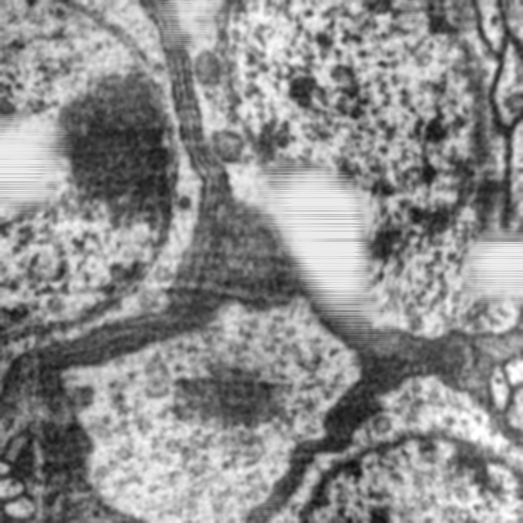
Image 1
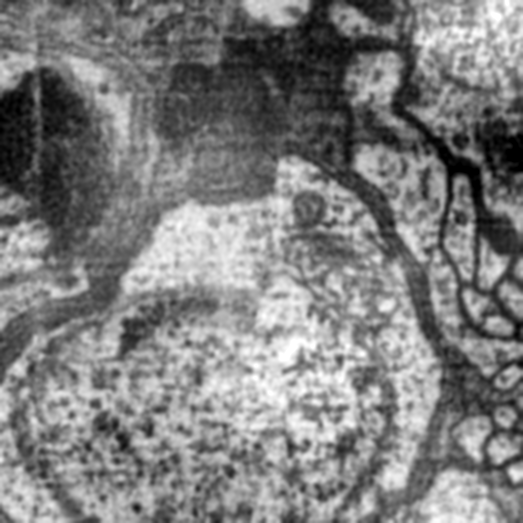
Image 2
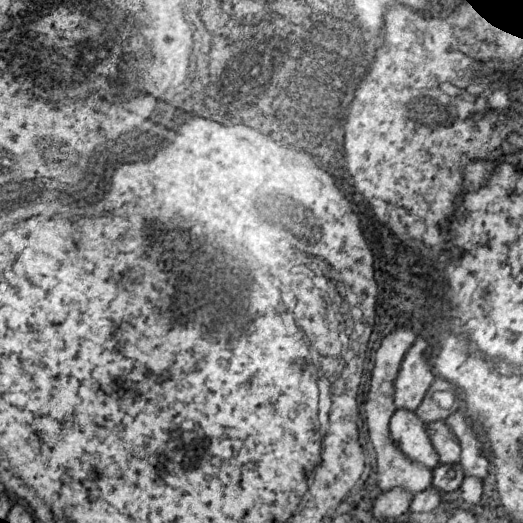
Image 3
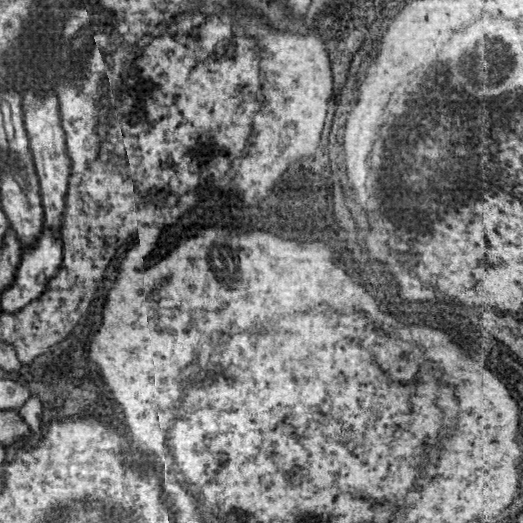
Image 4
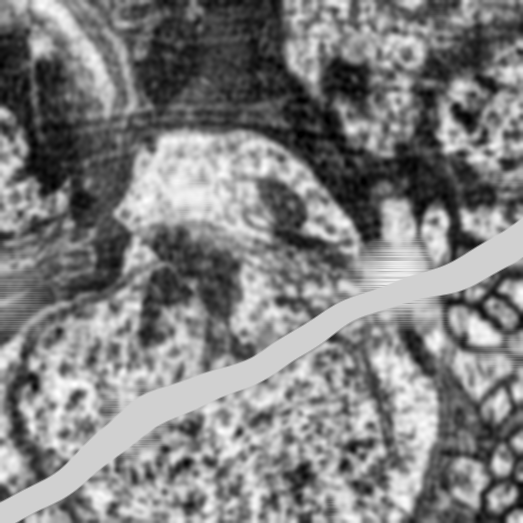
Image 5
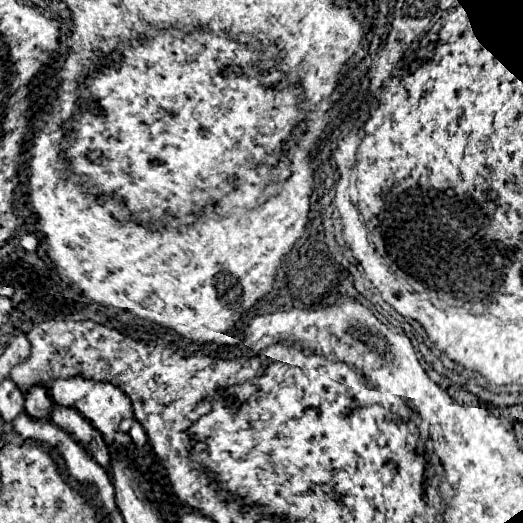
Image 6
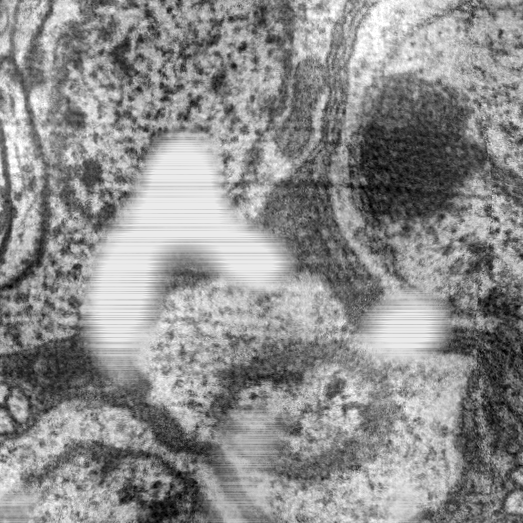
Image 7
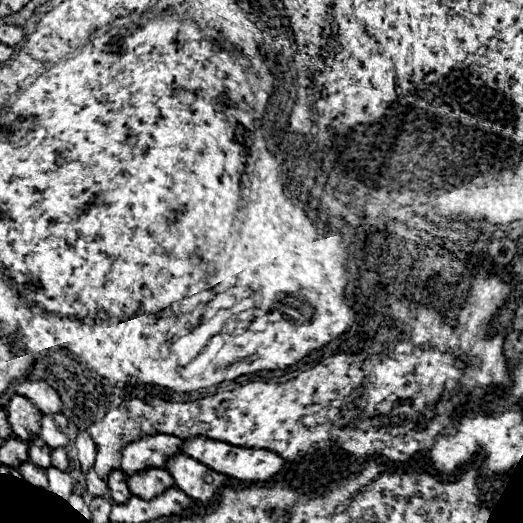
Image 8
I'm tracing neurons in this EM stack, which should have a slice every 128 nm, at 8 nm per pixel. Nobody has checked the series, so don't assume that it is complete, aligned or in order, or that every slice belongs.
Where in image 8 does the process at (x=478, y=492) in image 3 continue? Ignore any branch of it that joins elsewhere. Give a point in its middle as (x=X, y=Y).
(x=99, y=509)

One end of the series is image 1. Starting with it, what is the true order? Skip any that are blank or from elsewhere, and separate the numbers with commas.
1, 7, 6, 4, 8, 2, 5, 3

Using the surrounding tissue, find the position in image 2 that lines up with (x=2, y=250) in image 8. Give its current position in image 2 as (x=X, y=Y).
(x=335, y=470)

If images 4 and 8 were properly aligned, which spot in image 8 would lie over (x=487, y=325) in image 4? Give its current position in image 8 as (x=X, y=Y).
(x=286, y=44)

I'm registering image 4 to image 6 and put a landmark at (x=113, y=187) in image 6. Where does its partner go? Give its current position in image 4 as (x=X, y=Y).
(x=213, y=411)

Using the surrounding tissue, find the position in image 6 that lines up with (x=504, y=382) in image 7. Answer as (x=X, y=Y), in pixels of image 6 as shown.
(x=358, y=6)

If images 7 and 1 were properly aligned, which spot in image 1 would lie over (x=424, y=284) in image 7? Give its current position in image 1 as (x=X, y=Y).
(x=98, y=285)

